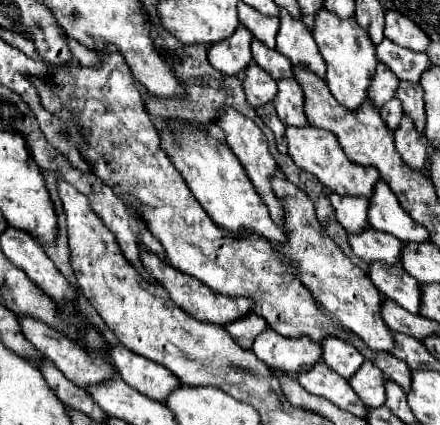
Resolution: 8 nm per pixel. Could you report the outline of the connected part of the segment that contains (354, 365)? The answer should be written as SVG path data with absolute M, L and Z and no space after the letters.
M327 338L323 346L323 362L333 368L339 376L351 378L363 364L363 354L359 354L349 342L343 342L339 338Z

